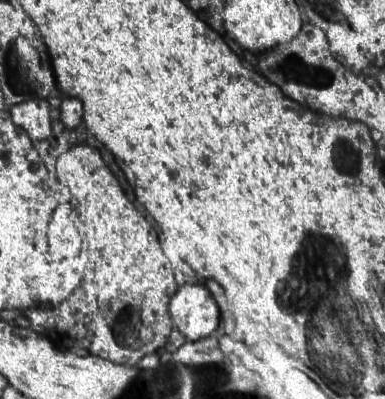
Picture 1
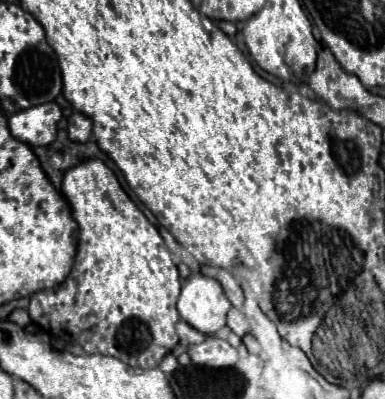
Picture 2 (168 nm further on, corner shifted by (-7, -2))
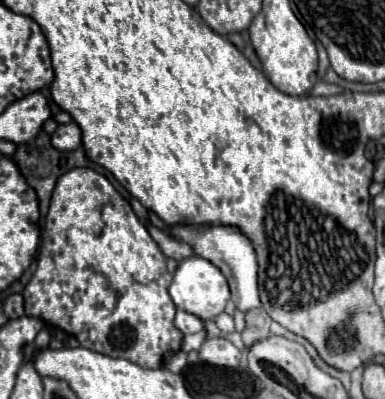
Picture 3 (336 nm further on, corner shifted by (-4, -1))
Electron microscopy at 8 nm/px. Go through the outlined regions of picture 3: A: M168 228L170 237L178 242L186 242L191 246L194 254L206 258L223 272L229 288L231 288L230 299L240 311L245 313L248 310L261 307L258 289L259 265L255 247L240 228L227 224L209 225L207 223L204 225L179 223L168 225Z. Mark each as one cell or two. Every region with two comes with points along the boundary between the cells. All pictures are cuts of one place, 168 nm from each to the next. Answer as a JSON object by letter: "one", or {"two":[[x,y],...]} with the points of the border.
{"A":"one"}

